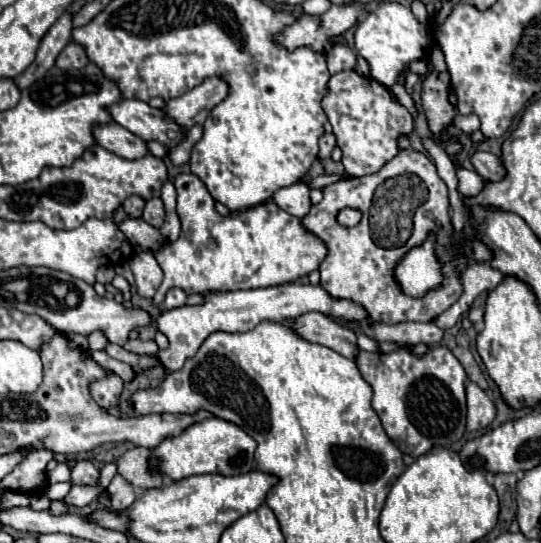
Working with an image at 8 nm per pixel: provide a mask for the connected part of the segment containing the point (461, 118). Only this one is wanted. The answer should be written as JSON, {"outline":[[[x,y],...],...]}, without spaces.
{"outline":[[[458,113],[456,117],[454,117],[454,125],[460,129],[460,131],[464,131],[464,133],[472,133],[472,131],[476,131],[478,127],[480,127],[480,121],[478,121],[478,117],[476,115],[460,115]]]}

